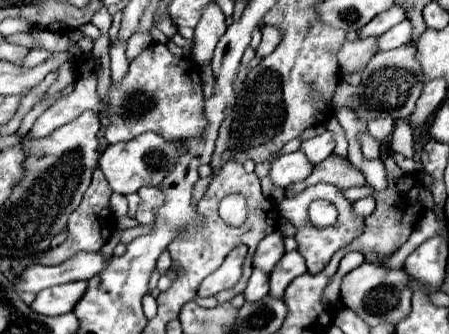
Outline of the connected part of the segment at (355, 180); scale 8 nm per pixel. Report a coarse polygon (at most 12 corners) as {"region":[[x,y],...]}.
{"region":[[327,157],[301,183],[289,185],[295,197],[317,183],[339,189],[367,185],[361,171],[347,159]]}

